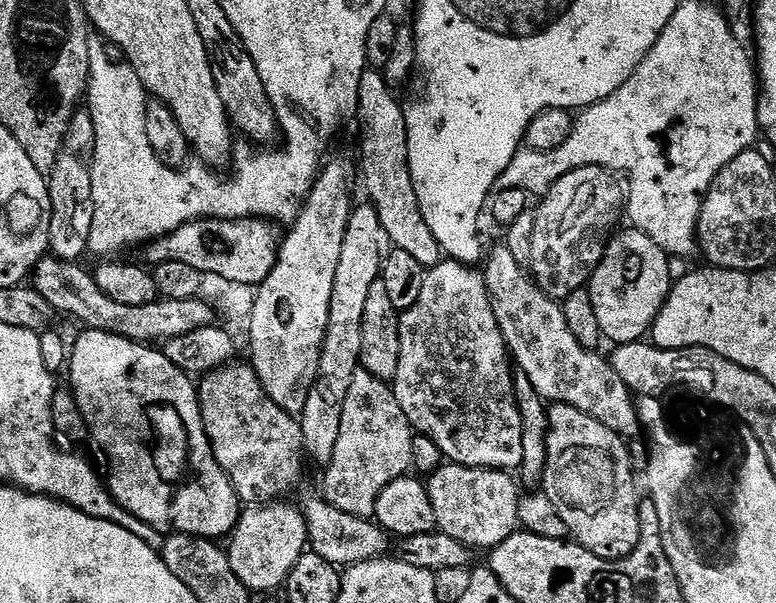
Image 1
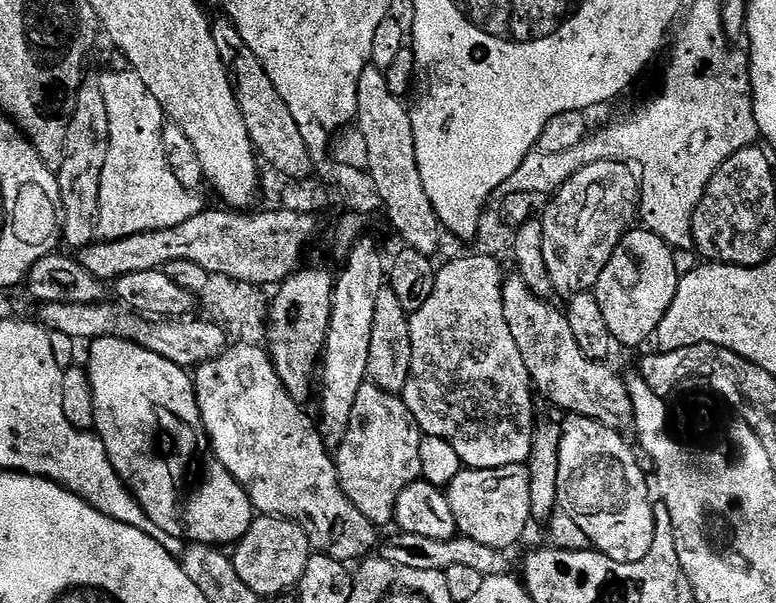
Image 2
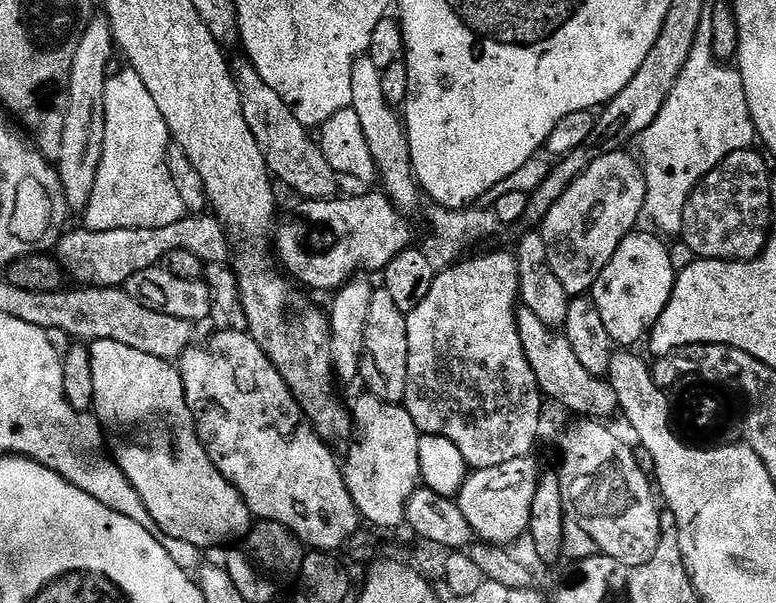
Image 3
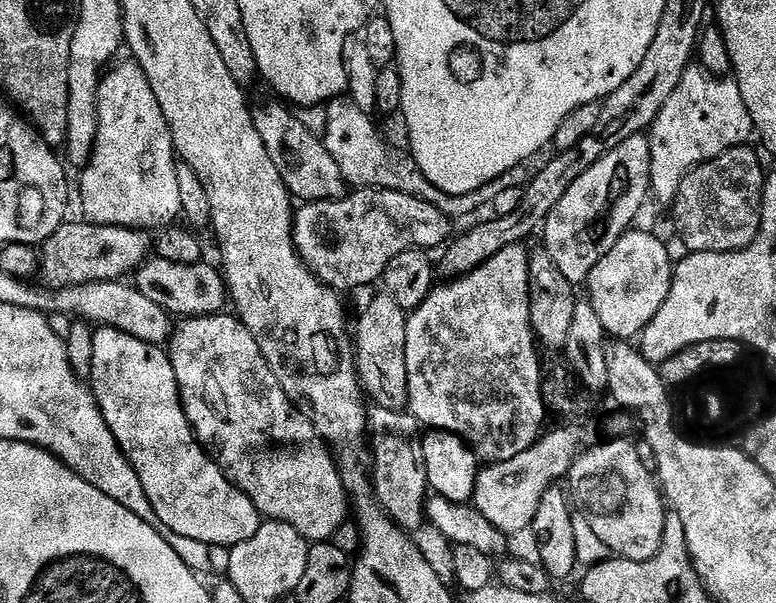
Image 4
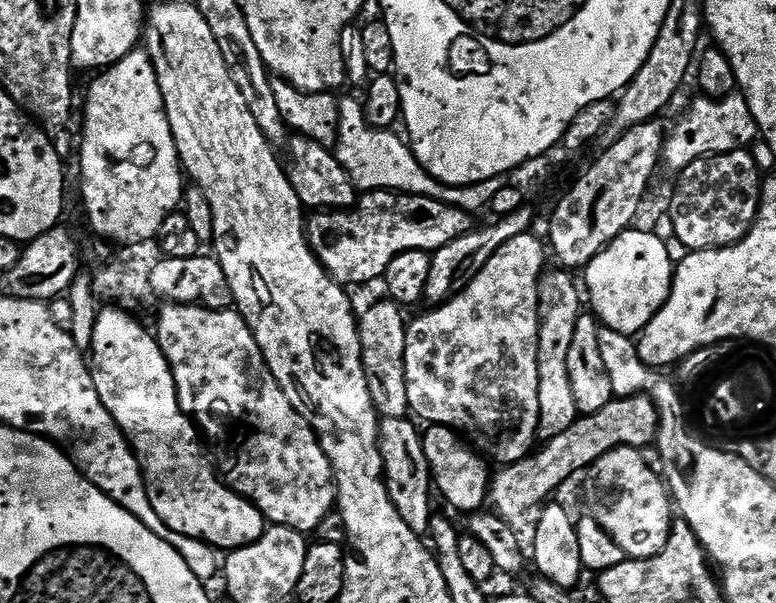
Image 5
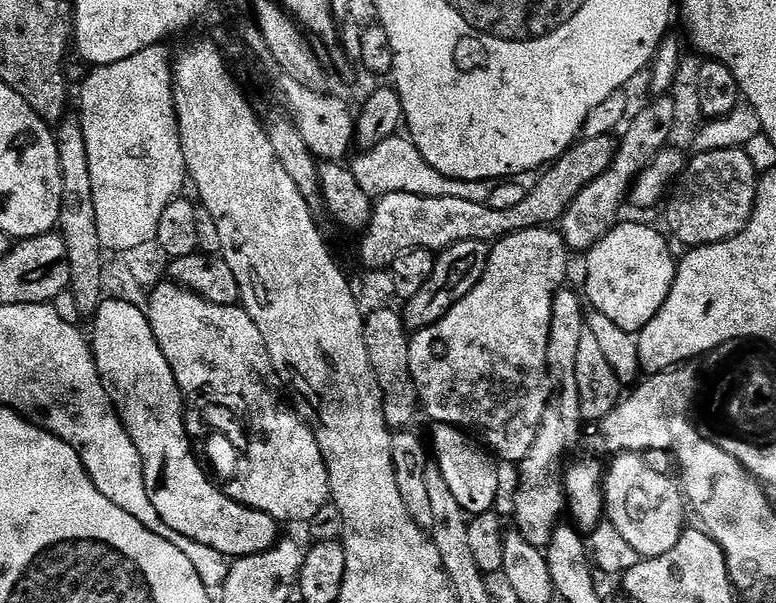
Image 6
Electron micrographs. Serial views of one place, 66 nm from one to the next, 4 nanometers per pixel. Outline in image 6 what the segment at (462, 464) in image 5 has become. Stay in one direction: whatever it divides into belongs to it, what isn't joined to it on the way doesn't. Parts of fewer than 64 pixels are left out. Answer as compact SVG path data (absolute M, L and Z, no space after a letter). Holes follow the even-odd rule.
M436 424L433 429L432 448L436 451L437 462L440 463L438 472L445 479L446 486L454 494L454 498L458 500L458 505L472 518L493 511L497 507L496 499L500 496L497 461L483 447L480 449L478 445L471 444L461 429L454 428L451 424Z

